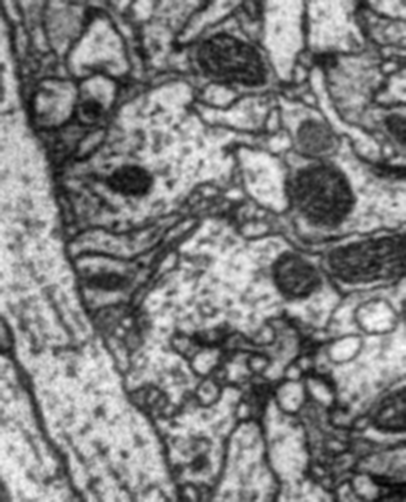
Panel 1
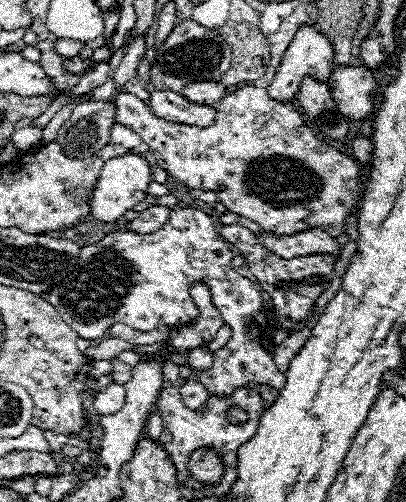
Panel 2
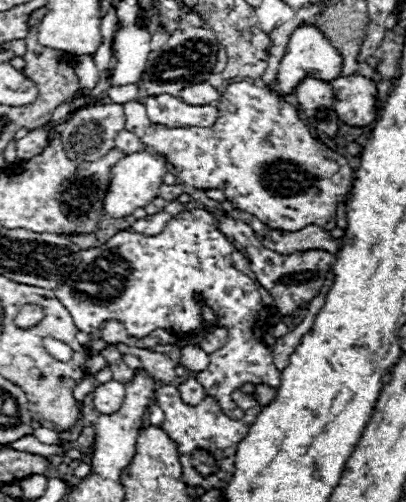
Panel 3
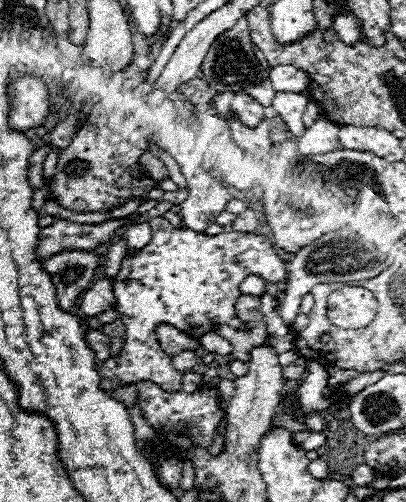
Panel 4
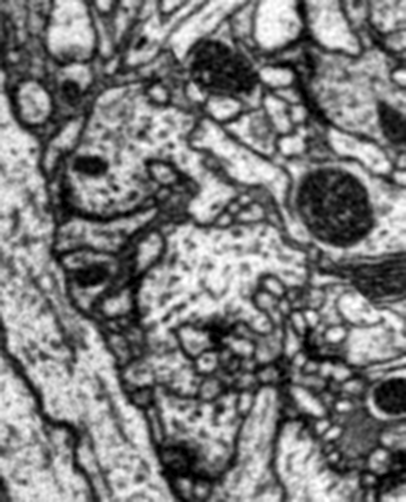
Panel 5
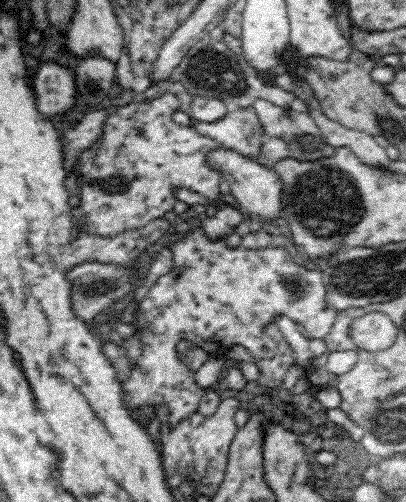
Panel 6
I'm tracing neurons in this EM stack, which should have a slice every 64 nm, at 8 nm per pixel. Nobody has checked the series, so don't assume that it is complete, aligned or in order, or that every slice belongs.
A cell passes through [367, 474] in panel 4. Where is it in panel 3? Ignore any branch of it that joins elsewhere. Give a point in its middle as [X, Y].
[34, 487]

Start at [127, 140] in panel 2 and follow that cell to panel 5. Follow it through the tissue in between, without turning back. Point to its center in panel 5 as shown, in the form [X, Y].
[295, 145]

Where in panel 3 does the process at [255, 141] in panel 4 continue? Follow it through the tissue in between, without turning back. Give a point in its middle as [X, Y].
[168, 111]

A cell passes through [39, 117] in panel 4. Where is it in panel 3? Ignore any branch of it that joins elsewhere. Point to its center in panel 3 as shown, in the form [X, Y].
[355, 96]

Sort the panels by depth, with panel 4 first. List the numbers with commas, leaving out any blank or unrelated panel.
4, 5, 6, 1, 3, 2

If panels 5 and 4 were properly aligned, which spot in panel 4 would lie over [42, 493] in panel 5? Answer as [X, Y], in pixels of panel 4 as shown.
[11, 489]

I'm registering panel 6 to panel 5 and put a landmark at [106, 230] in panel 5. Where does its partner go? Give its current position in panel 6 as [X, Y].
[115, 244]

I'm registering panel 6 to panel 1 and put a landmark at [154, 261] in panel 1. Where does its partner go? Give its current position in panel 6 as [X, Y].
[150, 264]

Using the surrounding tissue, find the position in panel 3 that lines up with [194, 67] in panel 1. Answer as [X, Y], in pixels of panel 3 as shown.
[221, 68]

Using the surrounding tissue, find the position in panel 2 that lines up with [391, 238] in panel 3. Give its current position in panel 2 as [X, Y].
[401, 244]

